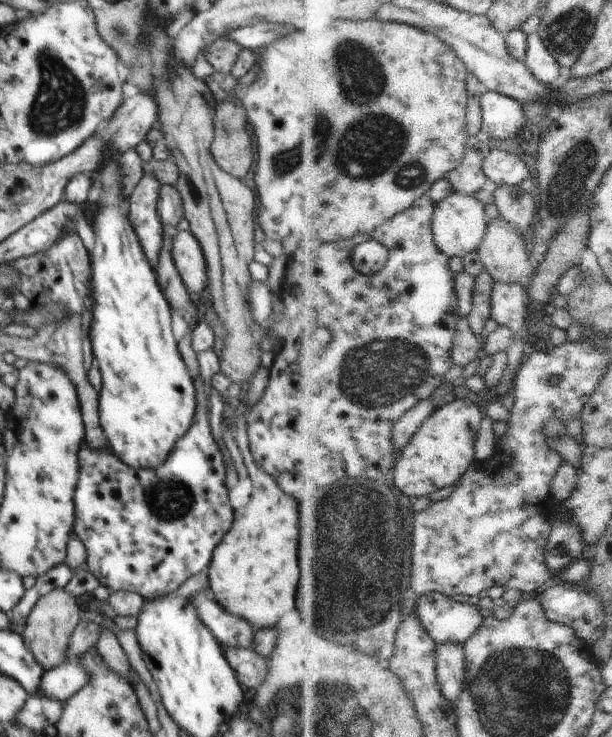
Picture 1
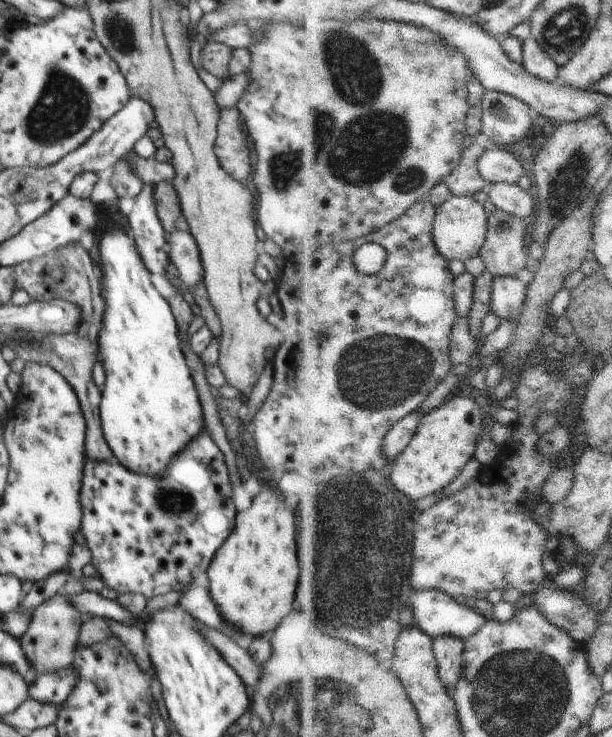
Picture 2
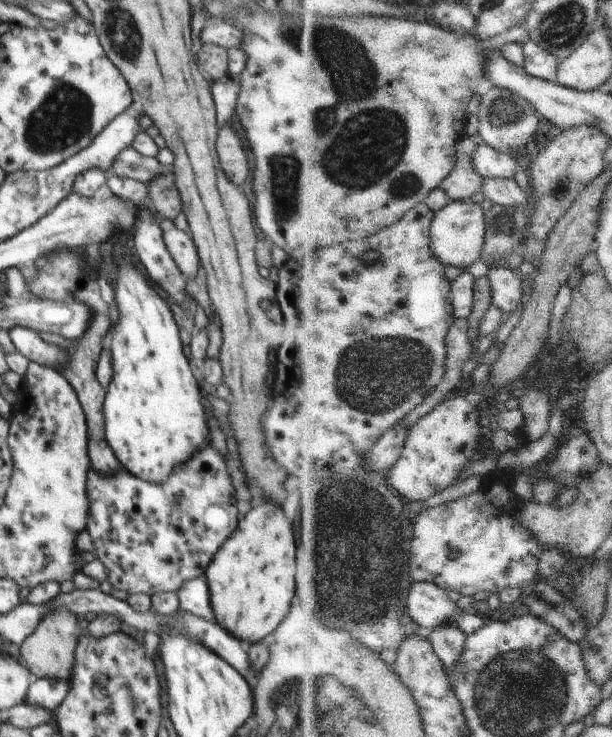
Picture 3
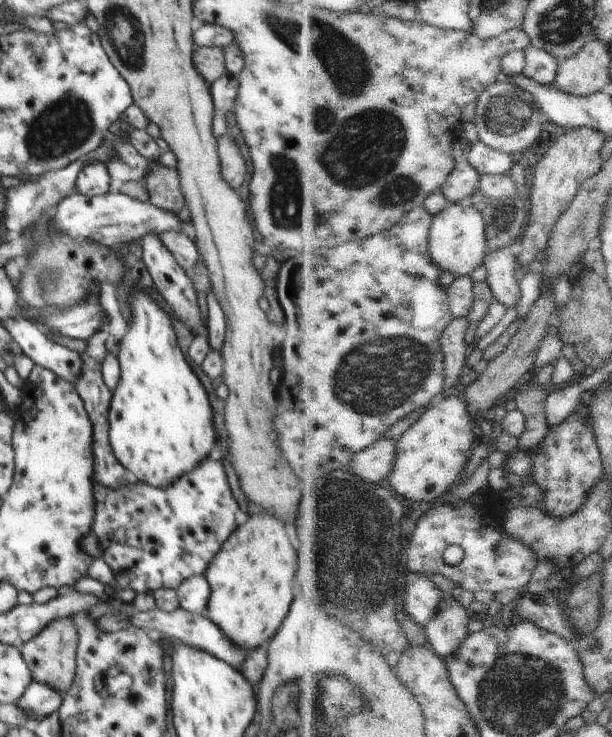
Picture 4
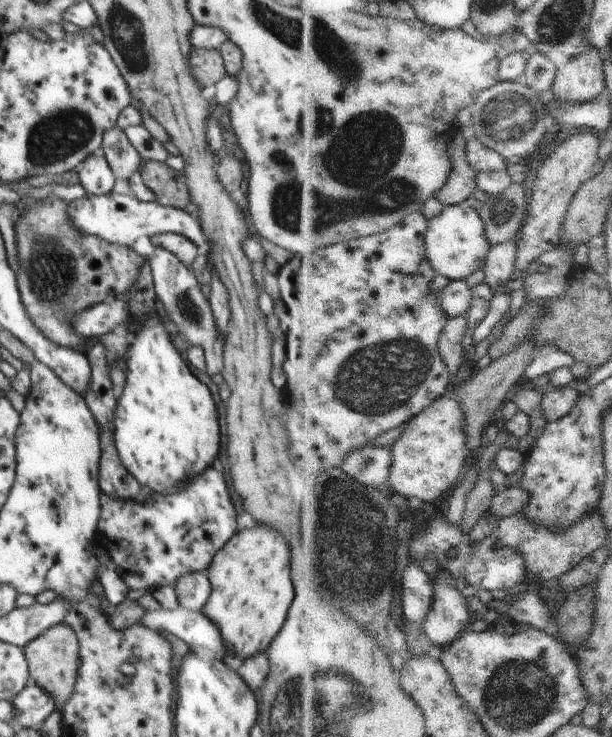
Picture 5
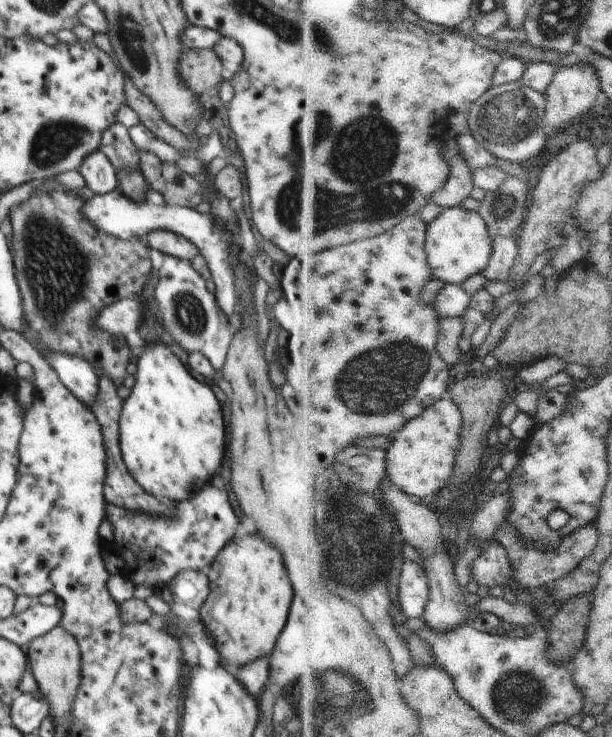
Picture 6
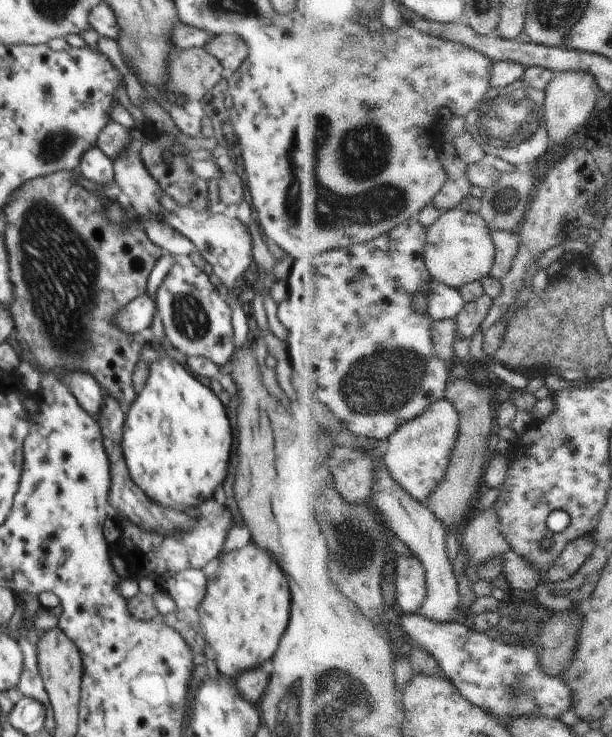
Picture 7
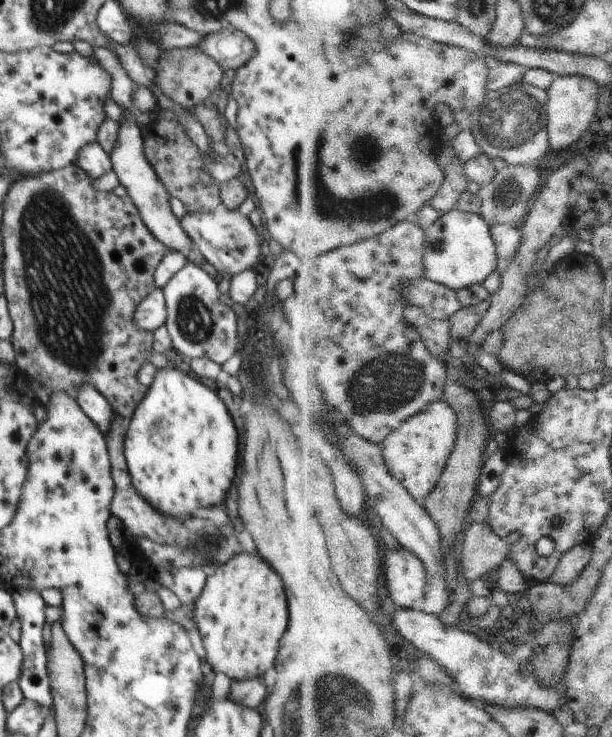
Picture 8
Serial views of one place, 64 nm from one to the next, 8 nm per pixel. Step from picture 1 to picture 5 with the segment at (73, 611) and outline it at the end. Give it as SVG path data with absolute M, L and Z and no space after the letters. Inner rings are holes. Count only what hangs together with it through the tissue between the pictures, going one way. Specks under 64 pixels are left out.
M64 622L50 627L30 641L23 649L31 682L54 698L56 710L62 710L74 692L79 669L79 642L76 633Z

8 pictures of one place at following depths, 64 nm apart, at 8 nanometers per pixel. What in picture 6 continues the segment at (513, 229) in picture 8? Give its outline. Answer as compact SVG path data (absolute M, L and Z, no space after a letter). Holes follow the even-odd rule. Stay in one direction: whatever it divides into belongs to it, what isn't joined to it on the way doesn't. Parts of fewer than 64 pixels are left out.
M497 236L494 246L495 251L490 266L485 270L484 274L488 280L506 282L510 278L521 251L519 237Z

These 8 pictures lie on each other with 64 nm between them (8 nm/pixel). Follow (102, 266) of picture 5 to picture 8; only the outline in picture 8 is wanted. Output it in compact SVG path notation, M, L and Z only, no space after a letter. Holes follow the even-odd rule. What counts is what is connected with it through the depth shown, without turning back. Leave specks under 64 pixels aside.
M76 163L69 164L61 169L26 175L12 182L6 202L4 202L4 222L1 224L2 248L4 249L2 269L5 282L5 297L9 308L9 315L13 322L11 343L15 352L15 364L24 370L28 376L45 387L48 393L65 392L75 396L77 390L85 384L98 389L110 406L122 418L132 418L139 402L144 398L140 393L140 382L136 378L142 364L146 364L152 354L153 333L140 328L134 322L136 307L157 287L154 273L166 253L166 246L160 242L144 224L136 205L124 202L112 191L94 189L92 178Z

